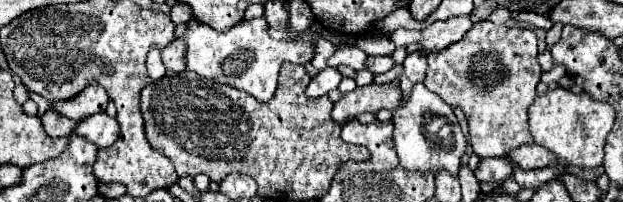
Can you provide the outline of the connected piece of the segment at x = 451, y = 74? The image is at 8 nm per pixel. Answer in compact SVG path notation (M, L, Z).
M478 21L464 39L450 45L446 51L428 53L428 71L424 85L428 87L428 91L446 99L446 103L450 103L452 107L462 107L468 119L470 143L478 157L504 157L512 149L534 141L528 131L528 107L536 99L536 85L540 77L542 69L538 65L536 35L532 29Z

